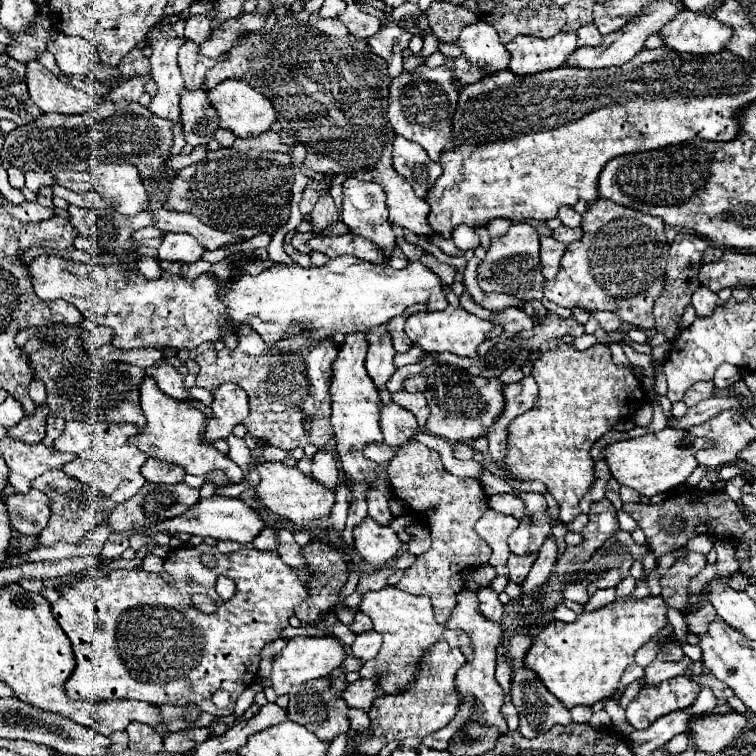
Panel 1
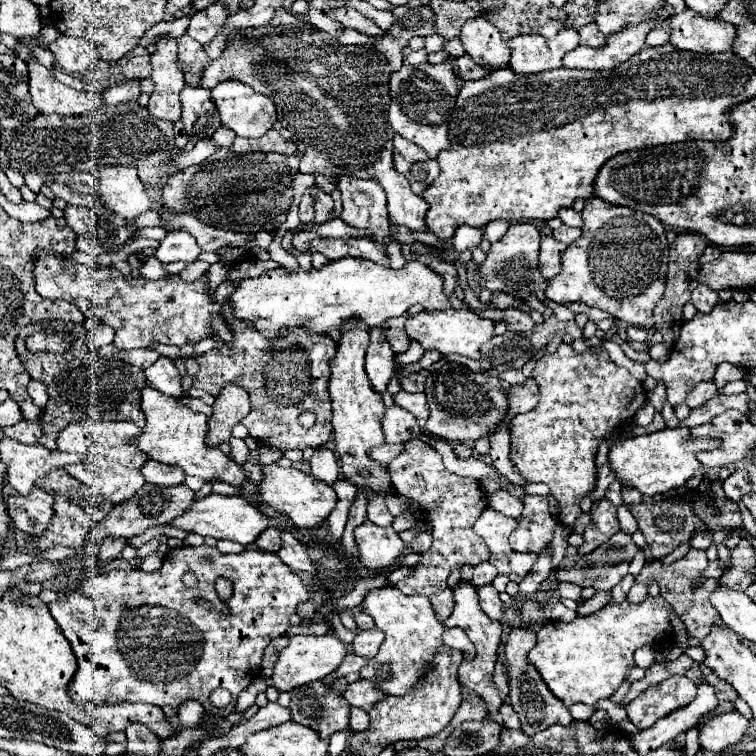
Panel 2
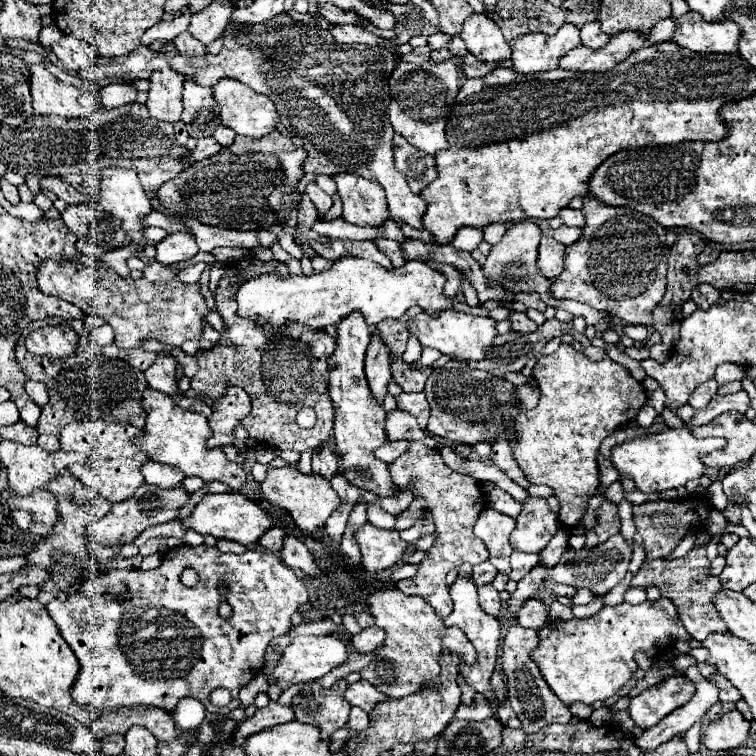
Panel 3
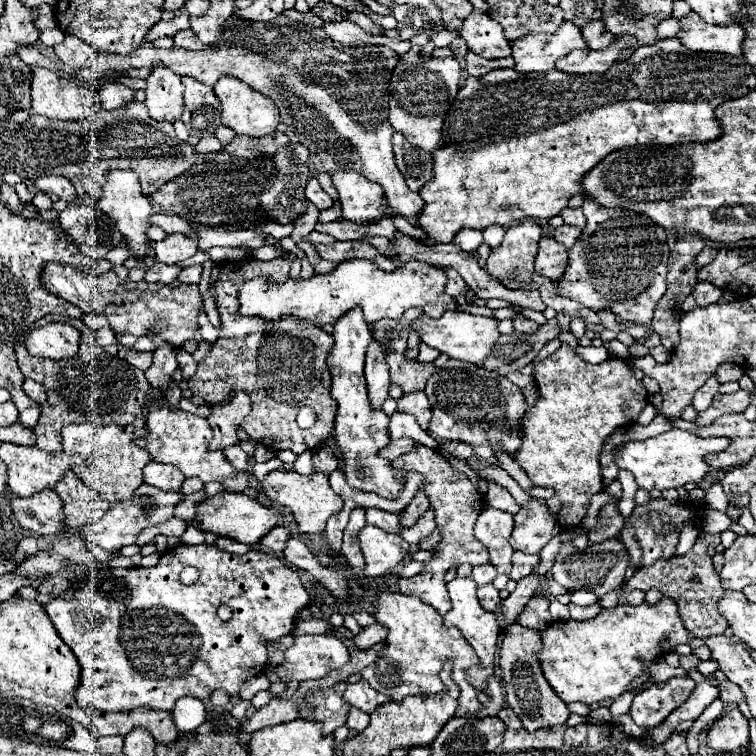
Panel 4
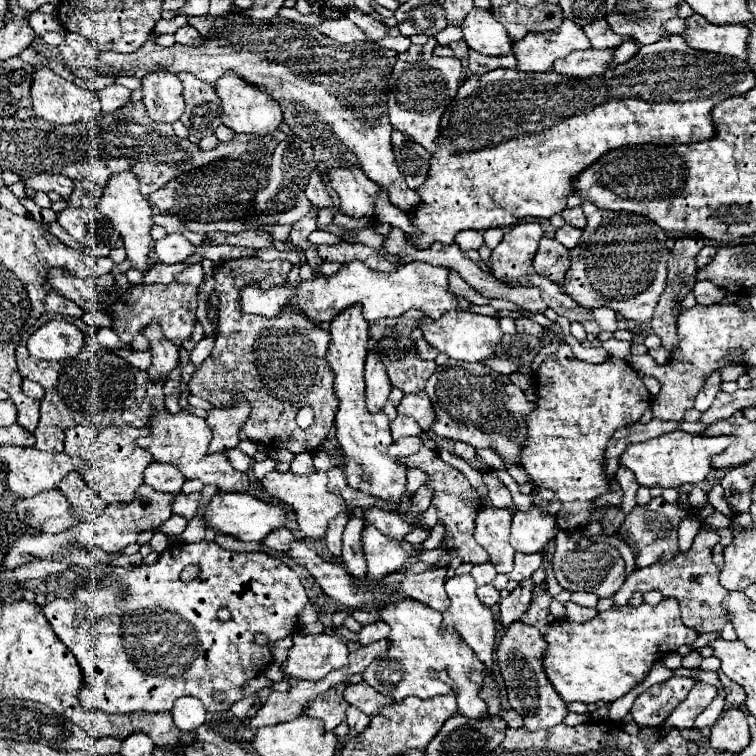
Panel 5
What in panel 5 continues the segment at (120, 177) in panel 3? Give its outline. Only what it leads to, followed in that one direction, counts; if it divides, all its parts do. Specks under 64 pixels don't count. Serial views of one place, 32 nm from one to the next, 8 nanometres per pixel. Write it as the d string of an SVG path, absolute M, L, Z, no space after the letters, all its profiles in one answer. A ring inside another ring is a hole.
M116 172L108 178L108 184L104 188L104 194L100 198L100 210L102 214L114 224L114 228L122 234L124 240L124 248L128 254L128 260L134 264L134 268L148 272L148 254L152 250L152 236L150 236L150 228L152 228L152 208L150 202L140 194L140 184L134 172Z

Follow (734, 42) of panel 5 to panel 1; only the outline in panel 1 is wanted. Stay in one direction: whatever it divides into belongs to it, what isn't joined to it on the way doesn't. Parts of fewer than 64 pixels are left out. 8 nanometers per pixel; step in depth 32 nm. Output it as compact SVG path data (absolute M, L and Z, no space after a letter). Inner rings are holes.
M684 10L680 16L676 16L676 20L668 22L668 28L662 28L660 36L664 38L664 46L672 48L674 52L716 54L724 50L732 30L704 14Z

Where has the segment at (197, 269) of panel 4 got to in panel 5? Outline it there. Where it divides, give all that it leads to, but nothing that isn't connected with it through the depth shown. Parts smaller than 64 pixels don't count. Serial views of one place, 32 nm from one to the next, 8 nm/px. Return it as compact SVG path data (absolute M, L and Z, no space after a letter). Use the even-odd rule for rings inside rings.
M200 264L188 266L184 272L180 272L180 274L176 276L176 280L178 280L180 284L194 284L194 286L200 286L202 278L204 278L204 272L202 272L202 266L200 266Z

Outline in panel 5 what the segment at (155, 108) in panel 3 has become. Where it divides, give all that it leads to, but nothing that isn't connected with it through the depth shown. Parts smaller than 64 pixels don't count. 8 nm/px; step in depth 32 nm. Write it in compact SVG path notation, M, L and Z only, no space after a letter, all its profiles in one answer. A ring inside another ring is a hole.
M160 68L142 78L142 82L148 116L158 122L176 122L184 110L182 82L178 76Z

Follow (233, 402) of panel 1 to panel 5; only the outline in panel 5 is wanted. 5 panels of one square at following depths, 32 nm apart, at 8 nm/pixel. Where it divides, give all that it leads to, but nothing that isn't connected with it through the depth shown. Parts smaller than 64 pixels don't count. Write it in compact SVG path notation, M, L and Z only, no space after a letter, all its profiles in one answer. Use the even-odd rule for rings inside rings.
M236 394L236 404L234 406L226 406L226 408L212 408L208 414L208 424L212 428L212 442L208 452L224 452L228 448L238 446L240 438L240 426L246 422L250 412L248 400L242 394Z

